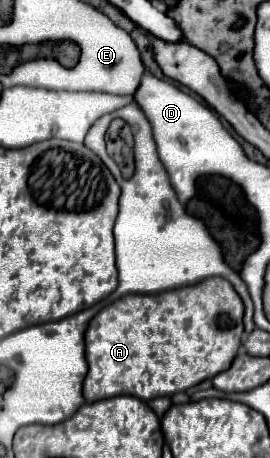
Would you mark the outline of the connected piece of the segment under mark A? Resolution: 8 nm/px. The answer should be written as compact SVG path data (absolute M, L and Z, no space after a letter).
M206 278L192 286L182 286L158 294L128 294L102 308L86 328L88 346L88 374L84 378L86 402L104 400L118 394L140 396L152 400L158 396L172 396L184 392L202 380L214 378L218 372L230 368L240 340L242 340L244 306L232 284L224 278Z

